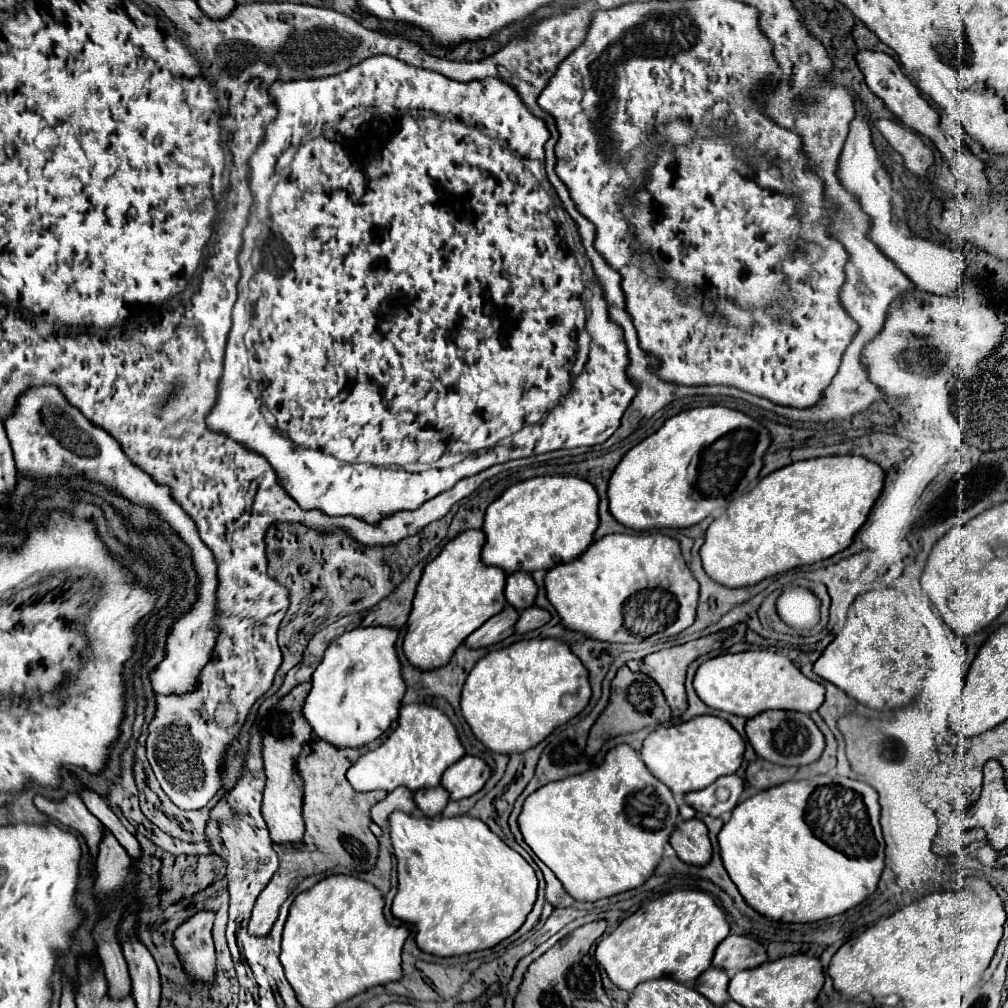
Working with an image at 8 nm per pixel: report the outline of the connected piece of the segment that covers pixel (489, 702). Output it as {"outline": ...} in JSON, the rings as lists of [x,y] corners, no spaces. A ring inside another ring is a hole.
{"outline":[[[523,639],[499,651],[487,653],[475,663],[461,691],[461,713],[473,735],[495,753],[523,753],[541,743],[555,727],[579,715],[591,697],[589,673],[583,663],[571,653],[569,645],[557,639]]]}

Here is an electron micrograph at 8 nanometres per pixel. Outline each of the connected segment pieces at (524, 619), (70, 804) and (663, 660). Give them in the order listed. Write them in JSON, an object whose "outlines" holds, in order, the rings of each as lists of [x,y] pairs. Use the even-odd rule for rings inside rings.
{"outlines":[[[[533,605],[533,607],[529,607],[527,611],[521,613],[519,621],[515,623],[515,633],[523,635],[523,633],[529,633],[529,631],[535,631],[535,629],[543,627],[549,619],[551,619],[551,613],[549,611]]],[[[67,793],[67,797],[61,801],[53,801],[43,795],[37,795],[35,805],[39,811],[49,815],[53,821],[61,821],[63,825],[69,825],[77,829],[79,833],[83,833],[91,853],[97,855],[97,845],[101,841],[103,825],[99,823],[95,815],[91,815],[91,811],[87,811],[85,803],[81,803],[79,793]]],[[[743,625],[731,629],[731,637],[727,631],[719,631],[719,633],[713,633],[713,635],[707,635],[707,637],[701,637],[701,639],[695,639],[695,641],[689,641],[689,643],[683,643],[683,645],[675,645],[671,649],[661,649],[657,653],[649,653],[647,657],[643,657],[639,661],[639,671],[651,675],[657,685],[663,689],[663,695],[673,711],[673,717],[679,717],[685,709],[687,709],[687,695],[685,695],[685,673],[687,673],[687,667],[693,659],[697,659],[699,655],[705,655],[709,651],[715,651],[715,649],[727,649],[729,645],[737,643],[739,639],[743,637]],[[731,639],[731,641],[729,641]]]]}

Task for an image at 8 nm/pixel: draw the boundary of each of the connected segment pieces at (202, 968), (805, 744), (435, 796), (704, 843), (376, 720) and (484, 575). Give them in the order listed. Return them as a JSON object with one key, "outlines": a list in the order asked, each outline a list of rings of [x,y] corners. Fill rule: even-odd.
{"outlines":[[[[199,911],[187,923],[179,925],[173,935],[173,947],[187,971],[191,981],[199,983],[215,983],[217,975],[217,961],[215,961],[215,947],[213,947],[213,929],[215,913],[213,911]]],[[[783,709],[763,711],[747,719],[745,733],[757,757],[763,757],[777,765],[795,765],[795,767],[809,765],[817,761],[825,749],[825,737],[821,729],[807,713],[799,713],[799,711],[783,711]]],[[[443,787],[415,791],[415,803],[427,817],[437,817],[449,801],[449,793]]],[[[699,819],[683,821],[671,833],[671,847],[675,849],[677,857],[689,865],[707,865],[711,859],[707,827]]],[[[357,627],[329,643],[319,667],[311,677],[311,691],[303,703],[303,717],[319,739],[335,743],[335,747],[363,747],[375,741],[397,719],[399,703],[405,693],[405,681],[401,679],[401,663],[395,653],[395,641],[397,629]]],[[[481,529],[463,531],[443,547],[437,559],[425,567],[407,619],[407,633],[403,641],[403,653],[413,667],[431,671],[447,665],[467,635],[481,627],[489,617],[503,611],[505,571],[481,563],[483,543],[485,533]]]]}

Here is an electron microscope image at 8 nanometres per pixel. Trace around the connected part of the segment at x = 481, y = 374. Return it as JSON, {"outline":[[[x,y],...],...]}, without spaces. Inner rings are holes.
{"outline":[[[377,55],[377,57],[369,57],[367,61],[363,61],[363,63],[355,65],[355,67],[351,67],[349,71],[345,71],[345,73],[341,73],[341,75],[331,75],[331,77],[325,77],[325,79],[303,79],[303,81],[289,81],[289,83],[273,83],[271,95],[273,95],[273,99],[275,99],[275,103],[277,103],[277,107],[279,107],[279,115],[275,117],[275,121],[271,121],[271,123],[265,127],[265,141],[257,147],[257,151],[255,151],[255,153],[251,155],[251,159],[249,159],[249,167],[251,167],[249,183],[251,183],[251,191],[253,191],[255,205],[253,205],[253,213],[251,213],[251,217],[249,217],[249,225],[247,225],[247,229],[245,229],[245,247],[243,247],[243,253],[241,253],[241,257],[239,257],[241,271],[243,271],[243,275],[247,275],[247,271],[251,271],[251,267],[253,267],[253,265],[251,265],[253,249],[255,249],[255,245],[257,245],[257,241],[259,241],[259,235],[261,235],[263,227],[265,227],[267,221],[269,221],[269,197],[271,197],[271,237],[265,239],[265,243],[263,243],[263,261],[261,261],[259,269],[255,271],[255,283],[251,283],[251,299],[255,299],[253,307],[255,307],[255,313],[257,313],[257,331],[259,331],[259,341],[255,341],[255,355],[257,355],[255,361],[257,361],[257,363],[249,363],[249,351],[247,351],[245,341],[243,341],[243,337],[245,337],[245,333],[247,333],[247,329],[249,329],[249,325],[251,325],[251,323],[249,323],[249,307],[237,303],[237,307],[235,307],[235,311],[233,311],[233,327],[231,327],[231,333],[229,333],[229,339],[227,339],[225,369],[223,369],[223,377],[221,377],[221,383],[219,383],[219,397],[217,397],[217,403],[215,403],[213,411],[207,415],[207,427],[213,429],[213,431],[223,431],[223,433],[229,435],[231,439],[241,441],[241,443],[245,443],[245,447],[249,447],[249,449],[253,449],[253,451],[265,455],[267,461],[275,467],[275,471],[277,471],[277,475],[279,475],[283,487],[287,489],[287,493],[289,493],[303,509],[321,509],[321,511],[325,511],[327,515],[355,515],[355,517],[365,519],[367,523],[377,523],[381,517],[387,517],[387,515],[391,515],[391,513],[395,513],[395,511],[401,511],[401,509],[417,509],[419,505],[423,505],[425,501],[433,499],[435,495],[439,495],[439,493],[451,489],[459,479],[469,477],[469,475],[475,475],[475,473],[479,473],[479,471],[483,471],[483,469],[487,469],[487,467],[491,467],[491,465],[505,463],[505,461],[511,461],[511,459],[529,457],[529,455],[537,455],[537,453],[547,453],[547,451],[555,451],[555,449],[575,449],[575,447],[583,447],[583,445],[589,445],[589,447],[591,447],[591,445],[599,445],[599,443],[607,441],[607,439],[615,433],[615,429],[619,427],[619,421],[621,421],[625,409],[629,407],[629,403],[631,403],[631,399],[635,397],[635,391],[637,391],[635,385],[633,385],[633,383],[627,379],[627,375],[625,375],[625,369],[627,369],[627,361],[629,361],[629,359],[627,359],[627,347],[625,347],[623,331],[621,331],[621,327],[617,327],[617,325],[609,319],[609,315],[607,315],[607,305],[605,305],[605,299],[603,299],[599,287],[593,289],[593,297],[591,297],[591,301],[587,303],[587,325],[585,325],[585,309],[583,309],[583,301],[581,301],[581,295],[583,295],[581,267],[577,265],[573,253],[561,243],[559,225],[553,221],[555,217],[553,217],[553,209],[551,209],[551,199],[549,199],[549,195],[547,195],[545,189],[539,185],[539,181],[533,177],[533,173],[523,167],[523,161],[521,161],[521,157],[523,157],[523,159],[541,159],[541,161],[543,161],[543,145],[545,145],[547,139],[549,139],[549,129],[545,127],[545,123],[543,123],[541,119],[533,117],[533,115],[527,111],[527,107],[521,103],[521,99],[519,99],[519,95],[515,93],[515,89],[511,89],[511,85],[507,85],[507,83],[503,83],[503,81],[499,81],[499,79],[481,79],[481,81],[461,83],[461,81],[453,81],[453,79],[441,75],[441,73],[435,73],[435,71],[411,67],[411,65],[407,65],[407,63],[403,63],[403,61],[395,59],[395,57]],[[359,105],[373,107],[373,109],[367,109],[369,113],[355,117],[355,119],[351,121],[353,127],[349,127],[349,133],[339,131],[339,127],[335,125],[333,135],[319,137],[319,139],[315,139],[313,143],[303,143],[303,145],[299,147],[299,151],[295,153],[295,159],[293,159],[293,163],[291,163],[291,167],[289,167],[287,179],[283,179],[281,183],[277,183],[277,181],[279,181],[279,177],[277,177],[277,173],[275,173],[277,159],[279,159],[279,155],[281,155],[287,147],[299,145],[299,143],[310,134],[321,133],[323,129],[325,129],[325,126],[332,126],[339,122],[349,109],[359,107]],[[381,105],[391,105],[391,107],[395,107],[395,109],[399,109],[399,111],[403,111],[403,113],[401,113],[401,115],[399,115],[399,113],[397,113],[397,115],[383,115],[379,109],[375,109],[375,107],[381,107]],[[407,109],[427,109],[427,111],[433,111],[433,113],[431,113],[431,115],[419,115],[417,111],[407,111]],[[491,129],[497,131],[497,137],[503,139],[503,141],[507,141],[511,149],[507,149],[507,147],[499,145],[497,141],[493,141],[491,137],[487,137],[485,131],[491,131]],[[583,327],[585,327],[585,329],[589,331],[589,335],[591,335],[591,351],[589,351],[589,359],[587,359],[587,363],[585,363],[581,375],[573,377],[573,383],[569,383],[569,379],[571,379],[571,365],[573,365],[573,361],[575,361],[575,351],[577,351],[577,335],[579,335],[579,331],[581,331]],[[249,379],[259,383],[259,387],[261,387],[261,391],[263,391],[263,403],[265,403],[267,409],[277,417],[279,429],[285,431],[285,433],[289,435],[289,439],[283,439],[283,435],[279,433],[279,429],[277,429],[277,427],[271,427],[271,425],[265,421],[265,417],[263,417],[263,403],[259,403],[259,399],[251,393],[251,389],[249,389]],[[561,395],[567,395],[567,397],[565,397],[565,403],[559,403]],[[507,435],[511,435],[511,437],[509,437],[511,443],[505,441],[505,443],[507,443],[505,447],[485,449],[485,447],[493,447],[499,439],[503,439],[503,437],[507,437]],[[481,449],[485,449],[481,455],[467,455],[461,463],[457,463],[457,465],[453,465],[453,467],[445,467],[445,469],[429,468],[417,473],[409,473],[402,469],[408,463],[433,464],[433,461],[437,461],[437,459],[439,459],[441,455],[445,455],[445,453],[475,453],[475,451],[481,451]]]}

